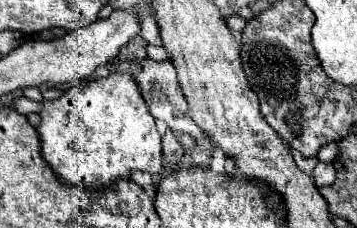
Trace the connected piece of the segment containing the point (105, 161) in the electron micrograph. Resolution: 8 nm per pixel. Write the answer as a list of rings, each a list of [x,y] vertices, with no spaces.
[[[110,73],[106,79],[72,87],[58,99],[44,99],[36,131],[44,161],[62,183],[78,189],[102,191],[116,179],[130,179],[132,171],[162,173],[160,133],[128,75]]]

